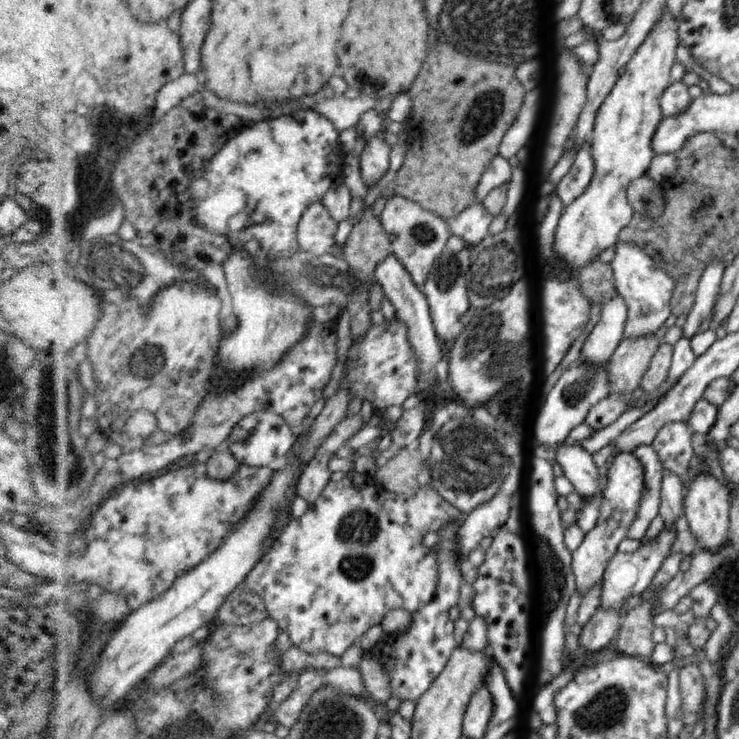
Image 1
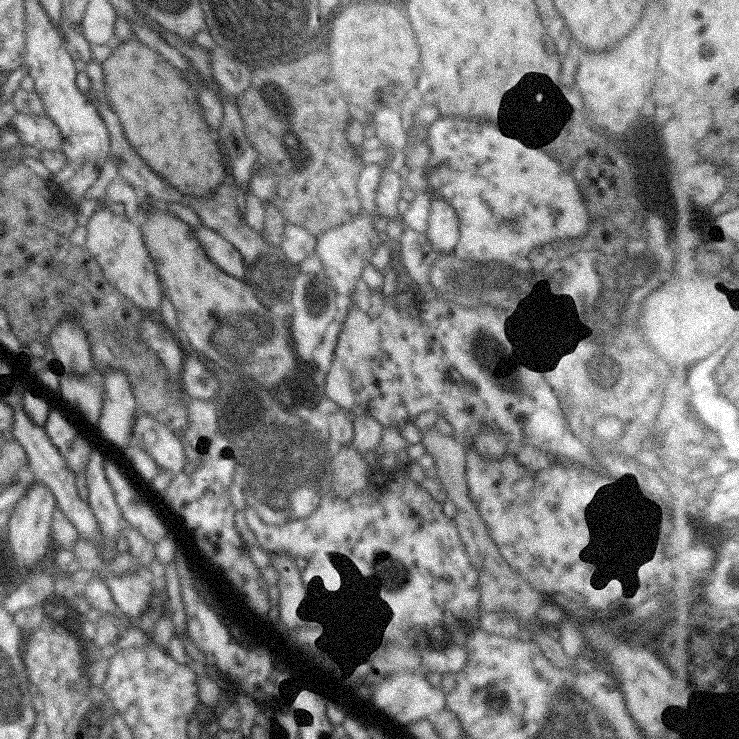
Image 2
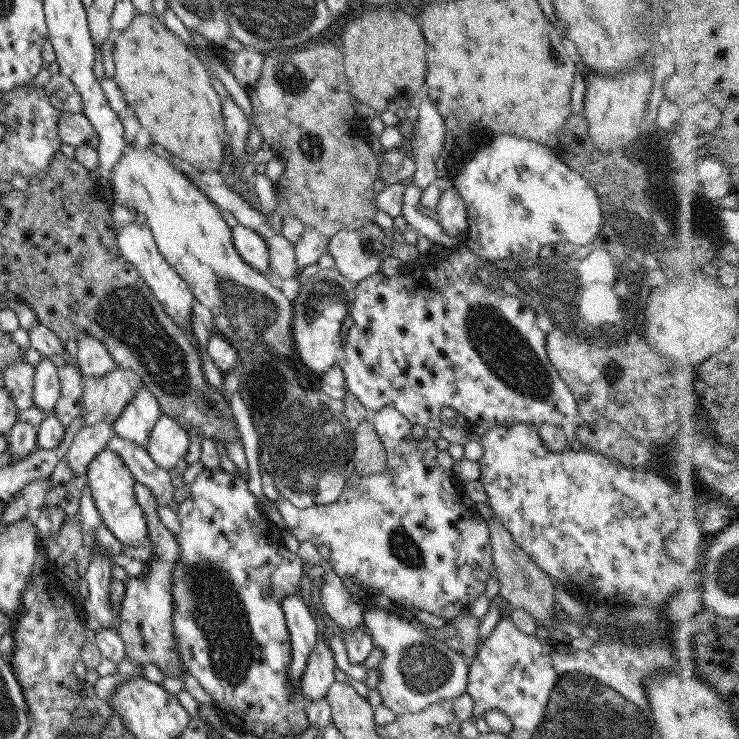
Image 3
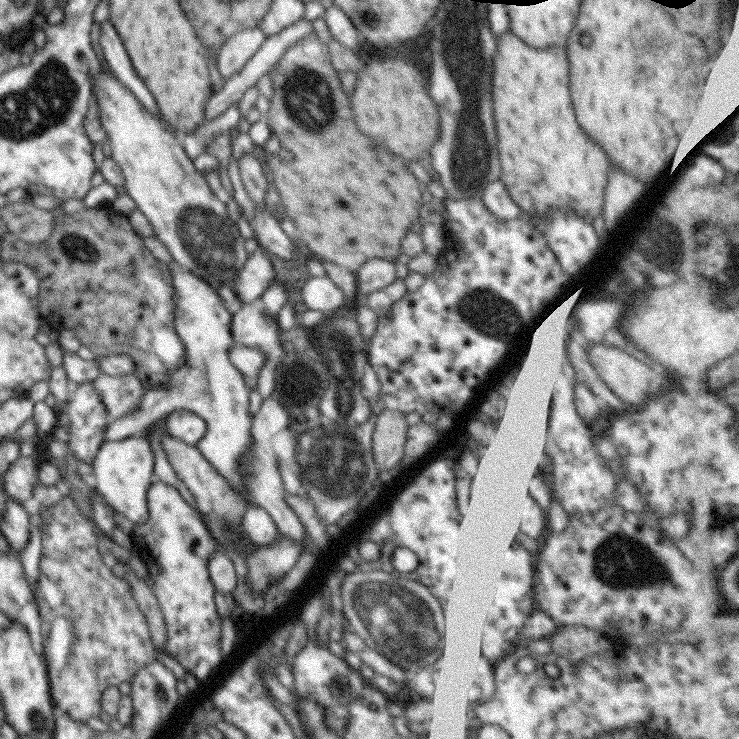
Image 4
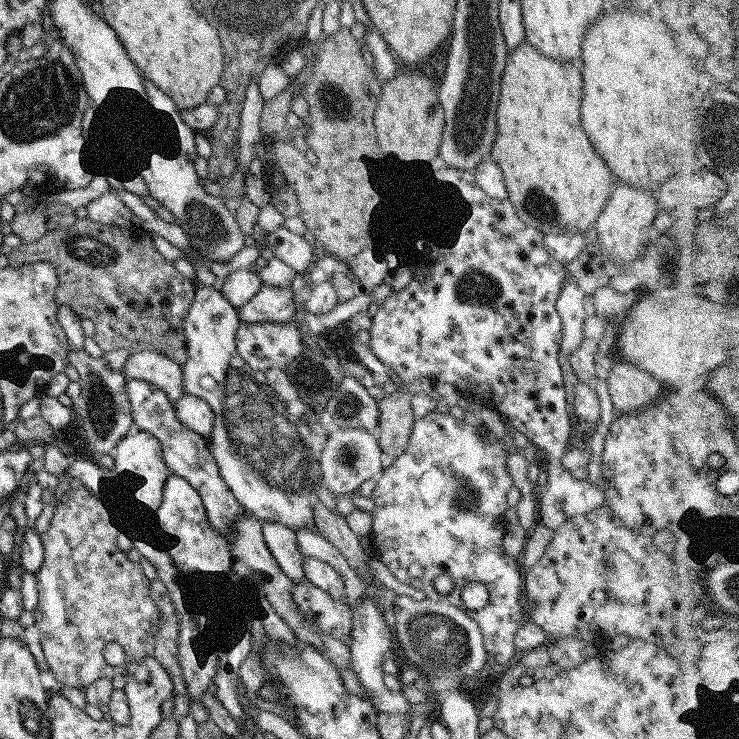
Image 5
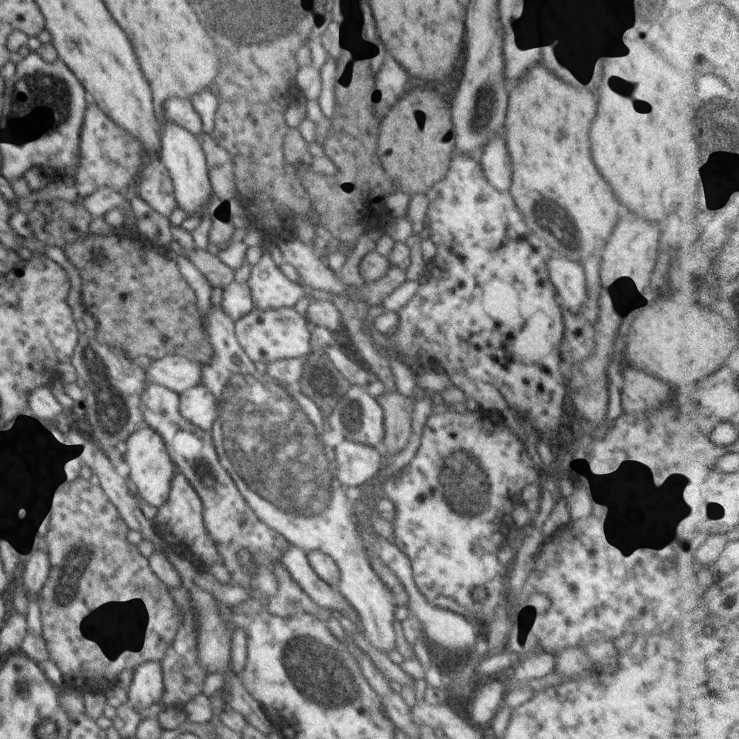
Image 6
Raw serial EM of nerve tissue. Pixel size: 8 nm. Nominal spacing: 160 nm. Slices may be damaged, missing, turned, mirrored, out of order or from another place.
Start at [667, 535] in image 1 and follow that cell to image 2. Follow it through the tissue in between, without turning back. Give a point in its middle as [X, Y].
[46, 462]

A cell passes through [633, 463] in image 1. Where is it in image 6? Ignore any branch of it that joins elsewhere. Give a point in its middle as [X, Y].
[147, 463]

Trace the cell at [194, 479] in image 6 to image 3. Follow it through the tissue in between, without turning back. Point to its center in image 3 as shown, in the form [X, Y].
[96, 361]

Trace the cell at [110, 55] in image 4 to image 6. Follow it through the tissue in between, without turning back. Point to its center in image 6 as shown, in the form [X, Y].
[181, 152]

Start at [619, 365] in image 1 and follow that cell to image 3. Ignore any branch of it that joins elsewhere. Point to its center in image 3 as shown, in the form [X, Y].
[105, 400]

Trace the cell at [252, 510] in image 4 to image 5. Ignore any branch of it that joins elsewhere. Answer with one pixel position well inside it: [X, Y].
[282, 542]

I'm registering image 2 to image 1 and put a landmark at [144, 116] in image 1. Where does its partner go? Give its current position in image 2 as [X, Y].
[599, 119]

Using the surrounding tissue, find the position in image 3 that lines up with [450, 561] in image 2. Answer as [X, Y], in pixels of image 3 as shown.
[462, 548]

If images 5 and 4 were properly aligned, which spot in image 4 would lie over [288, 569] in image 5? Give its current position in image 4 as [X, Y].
[288, 582]

